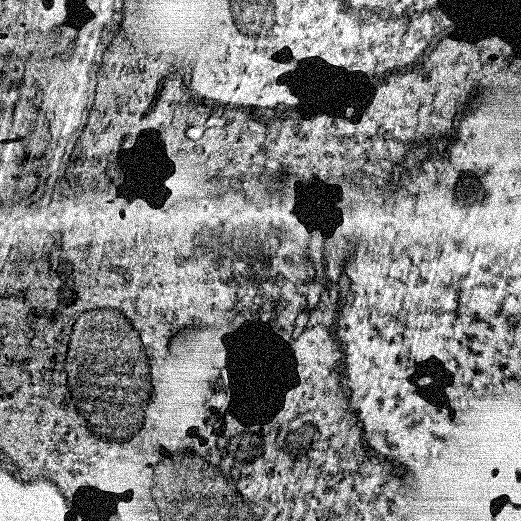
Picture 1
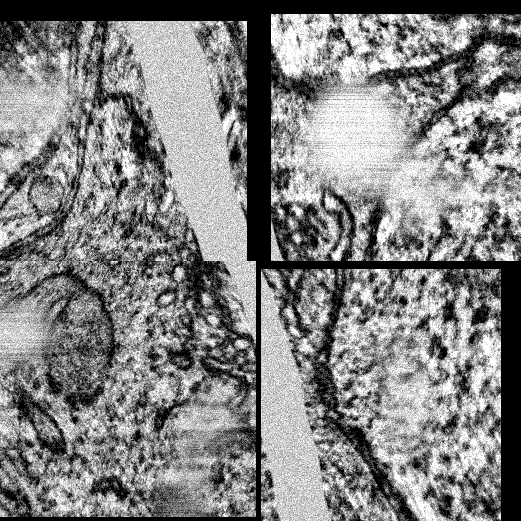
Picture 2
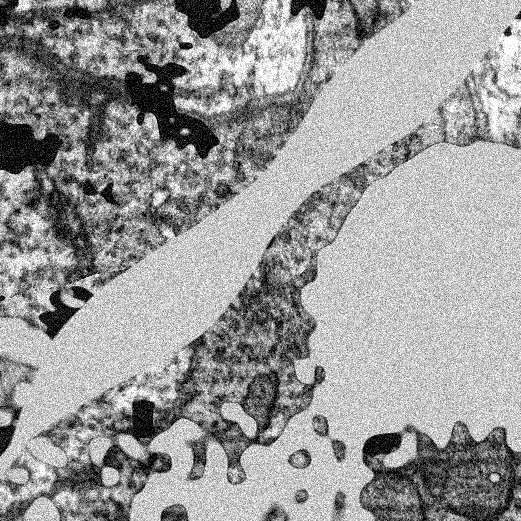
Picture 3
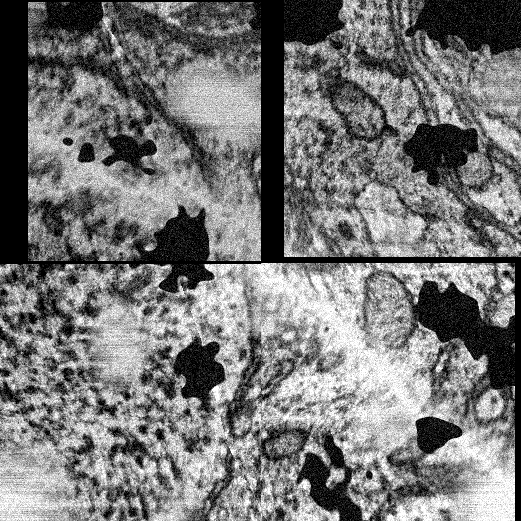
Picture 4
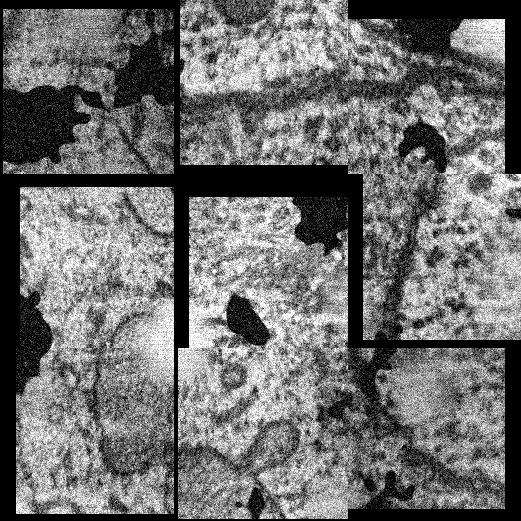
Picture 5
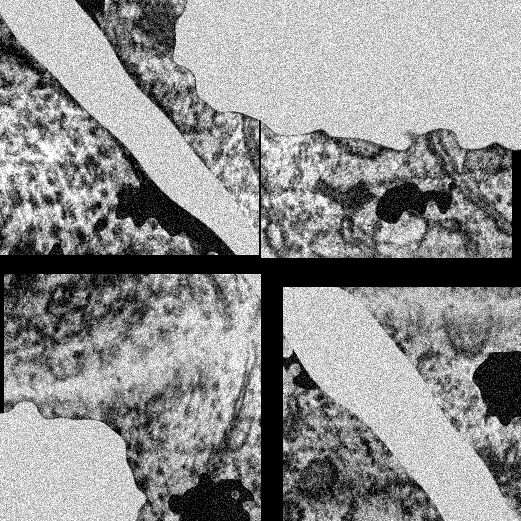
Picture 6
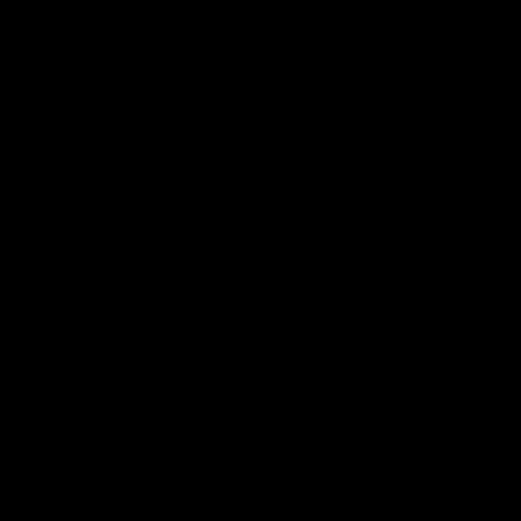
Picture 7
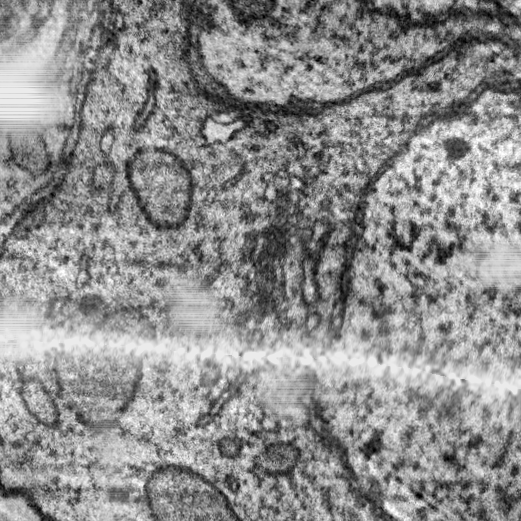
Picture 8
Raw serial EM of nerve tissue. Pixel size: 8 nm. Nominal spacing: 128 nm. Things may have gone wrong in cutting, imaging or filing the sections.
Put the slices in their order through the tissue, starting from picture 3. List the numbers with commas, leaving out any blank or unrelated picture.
3, 5, 1, 8, 2, 4, 6

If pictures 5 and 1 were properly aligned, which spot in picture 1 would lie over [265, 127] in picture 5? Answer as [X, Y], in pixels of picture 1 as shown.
[261, 134]

